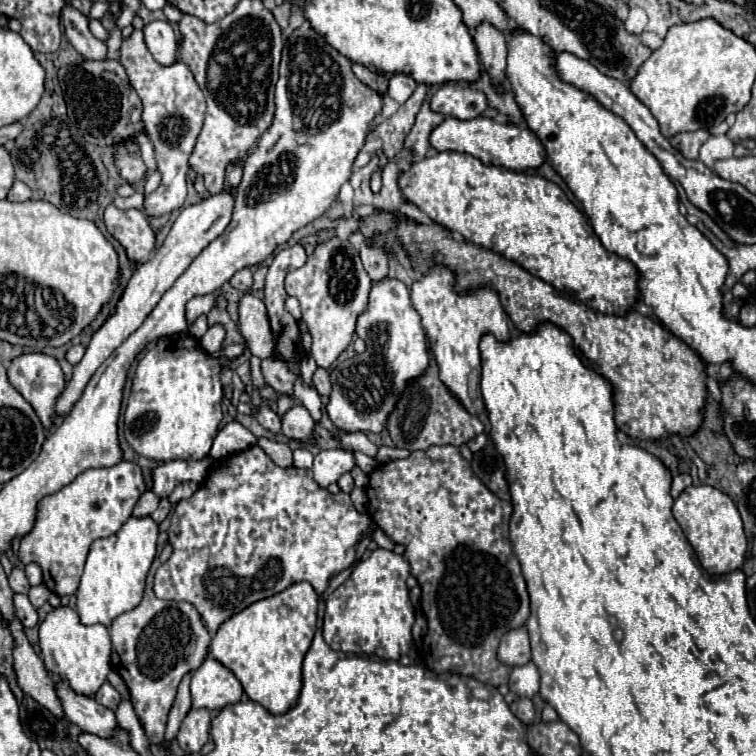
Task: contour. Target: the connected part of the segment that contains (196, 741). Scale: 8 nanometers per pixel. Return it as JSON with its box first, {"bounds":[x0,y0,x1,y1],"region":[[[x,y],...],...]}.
{"bounds":[176,709,210,753],"region":[[[192,709],[186,715],[176,739],[184,753],[198,753],[206,745],[210,739],[210,721],[210,711],[206,709]]]}

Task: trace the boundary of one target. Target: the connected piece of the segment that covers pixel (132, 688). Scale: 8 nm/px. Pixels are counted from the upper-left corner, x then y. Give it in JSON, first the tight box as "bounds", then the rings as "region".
{"bounds":[110,543,212,745],"region":[[[166,543],[162,553],[152,563],[140,605],[128,613],[122,613],[110,625],[112,669],[124,679],[134,711],[144,727],[150,745],[162,745],[166,717],[170,713],[170,705],[174,705],[178,685],[186,673],[194,673],[194,669],[202,665],[212,641],[212,635],[190,603],[162,601],[152,591],[154,573],[164,561],[168,561],[170,555],[172,545]]]}

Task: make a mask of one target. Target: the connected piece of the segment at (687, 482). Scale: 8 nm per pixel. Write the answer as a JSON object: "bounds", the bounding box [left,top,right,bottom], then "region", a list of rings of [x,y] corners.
{"bounds":[670,475,692,499],"region":[[[676,475],[676,477],[672,479],[672,491],[670,491],[670,495],[676,499],[676,497],[682,493],[682,489],[686,489],[686,487],[690,487],[690,485],[692,485],[690,475]]]}

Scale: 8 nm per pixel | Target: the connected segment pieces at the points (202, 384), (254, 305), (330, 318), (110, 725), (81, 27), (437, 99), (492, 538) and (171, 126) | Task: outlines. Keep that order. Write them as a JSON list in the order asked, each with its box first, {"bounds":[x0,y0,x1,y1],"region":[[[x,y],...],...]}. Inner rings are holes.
[{"bounds":[124,333,222,461],"region":[[[176,333],[158,339],[158,343],[146,351],[138,361],[136,375],[132,381],[132,391],[128,397],[124,413],[124,437],[130,447],[148,459],[174,461],[174,459],[204,459],[210,453],[212,441],[218,433],[222,421],[222,361],[208,355],[198,339],[190,333]]]},{"bounds":[238,293,274,359],"region":[[[246,293],[238,303],[238,329],[248,351],[260,359],[268,359],[274,353],[274,337],[270,331],[264,303]]]},{"bounds":[286,237,370,369],"region":[[[338,237],[318,245],[304,267],[288,273],[286,293],[300,301],[302,319],[312,335],[310,355],[318,367],[328,369],[352,343],[356,321],[366,311],[370,277],[362,267],[358,251],[352,249],[350,241],[342,241]]]},{"bounds":[56,679,118,737],"region":[[[56,679],[58,697],[62,701],[66,719],[74,725],[78,725],[86,733],[94,733],[98,737],[114,737],[118,723],[114,717],[114,711],[106,709],[104,705],[98,705],[92,697],[76,695],[64,681]]]},{"bounds":[62,5,108,61],"region":[[[66,5],[62,9],[62,21],[64,21],[64,33],[68,41],[74,45],[74,49],[84,57],[92,61],[106,61],[108,47],[104,41],[96,39],[90,33],[88,17],[84,17],[78,9]]]},{"bounds":[430,83,488,121],"region":[[[446,83],[430,97],[430,109],[434,109],[434,113],[466,121],[482,115],[488,105],[486,95],[478,93],[478,89]]]},{"bounds":[366,445,530,687],"region":[[[436,445],[436,447],[430,447],[426,451],[414,451],[408,459],[396,459],[396,461],[388,461],[388,463],[378,465],[370,473],[370,481],[366,485],[366,495],[368,495],[368,513],[370,513],[372,521],[392,541],[406,547],[404,557],[410,561],[412,575],[418,579],[418,583],[422,587],[422,609],[424,609],[424,615],[426,615],[426,621],[428,621],[426,665],[434,673],[460,673],[460,675],[474,677],[476,681],[482,681],[482,683],[492,685],[492,687],[508,683],[506,667],[496,661],[496,649],[498,649],[498,643],[500,643],[504,633],[508,633],[510,629],[524,627],[526,619],[530,617],[530,599],[528,599],[528,591],[526,591],[526,581],[522,577],[520,563],[518,563],[518,559],[512,551],[512,545],[508,541],[508,523],[510,523],[510,517],[512,517],[512,505],[502,501],[494,493],[490,493],[490,489],[486,489],[486,485],[482,485],[482,481],[478,481],[478,477],[474,477],[474,471],[470,469],[470,463],[460,455],[458,447],[452,447],[452,445],[444,445],[444,447]]]},{"bounds":[120,29,206,217],"region":[[[134,29],[134,33],[124,39],[120,53],[122,53],[120,63],[126,69],[130,85],[136,89],[138,97],[142,99],[144,131],[154,143],[158,171],[162,173],[160,187],[144,199],[144,211],[148,217],[164,215],[182,207],[186,199],[186,175],[190,171],[188,159],[194,149],[196,137],[202,129],[204,111],[206,111],[204,95],[198,83],[194,81],[194,75],[184,63],[176,61],[170,67],[162,67],[160,63],[154,61],[154,57],[146,49],[142,29]]]}]

